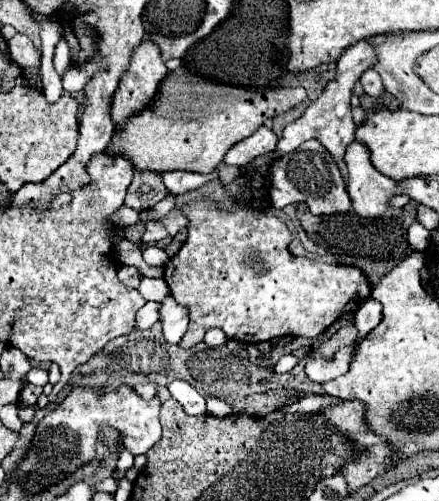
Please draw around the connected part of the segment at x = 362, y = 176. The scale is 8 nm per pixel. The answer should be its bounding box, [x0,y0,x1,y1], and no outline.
[344,141,402,217]

